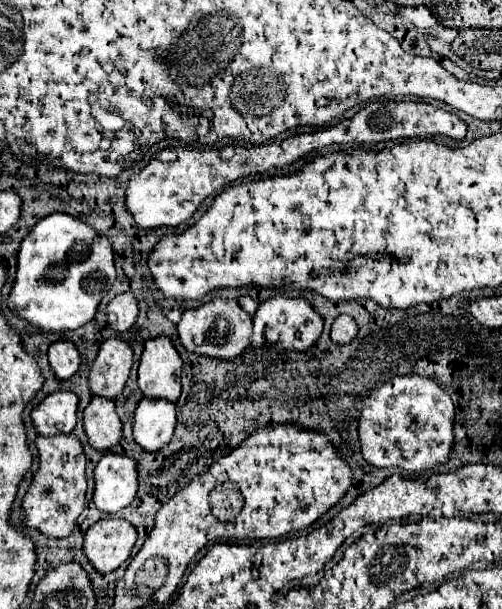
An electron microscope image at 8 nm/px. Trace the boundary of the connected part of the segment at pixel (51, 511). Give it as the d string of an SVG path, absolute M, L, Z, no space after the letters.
M57 434L57 436L39 436L39 470L29 486L29 492L23 498L25 524L29 528L39 530L47 538L67 538L79 514L85 510L85 494L87 494L87 478L85 478L85 452L75 434Z

